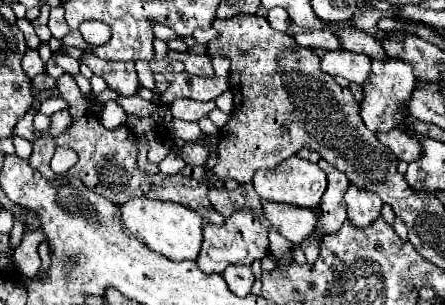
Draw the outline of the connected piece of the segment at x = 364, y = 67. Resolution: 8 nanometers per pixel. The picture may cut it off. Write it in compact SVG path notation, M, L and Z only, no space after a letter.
M326 52L322 58L322 70L330 76L342 76L348 82L366 84L370 78L370 58L356 52Z

